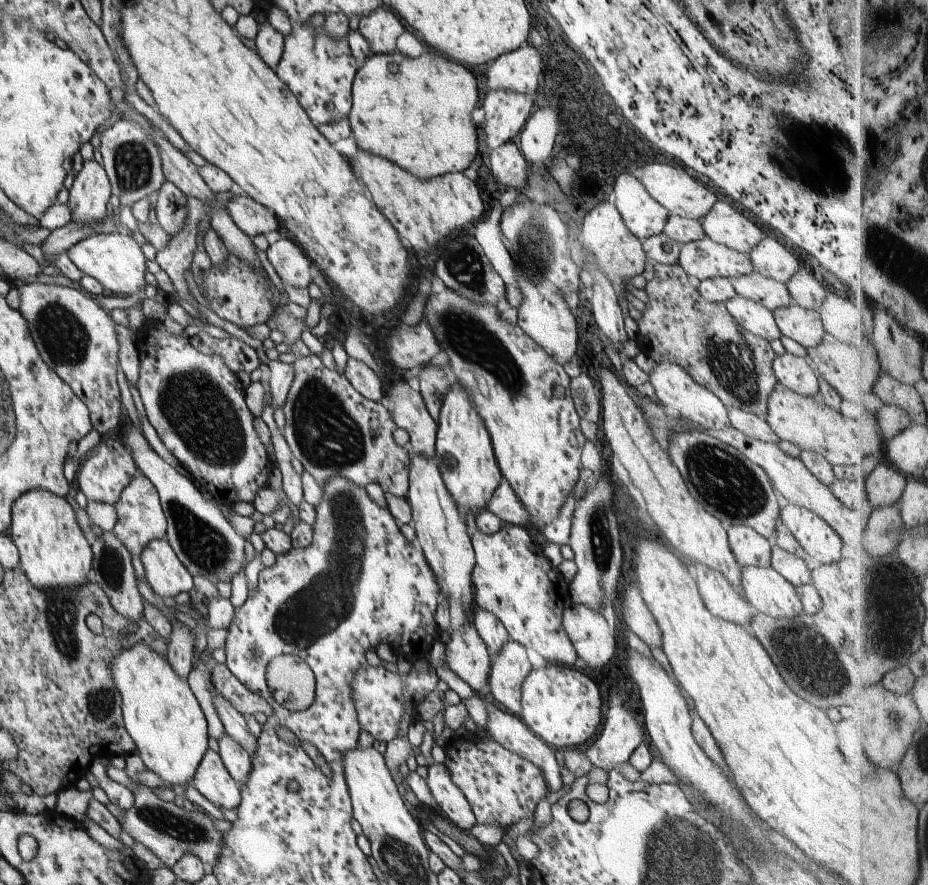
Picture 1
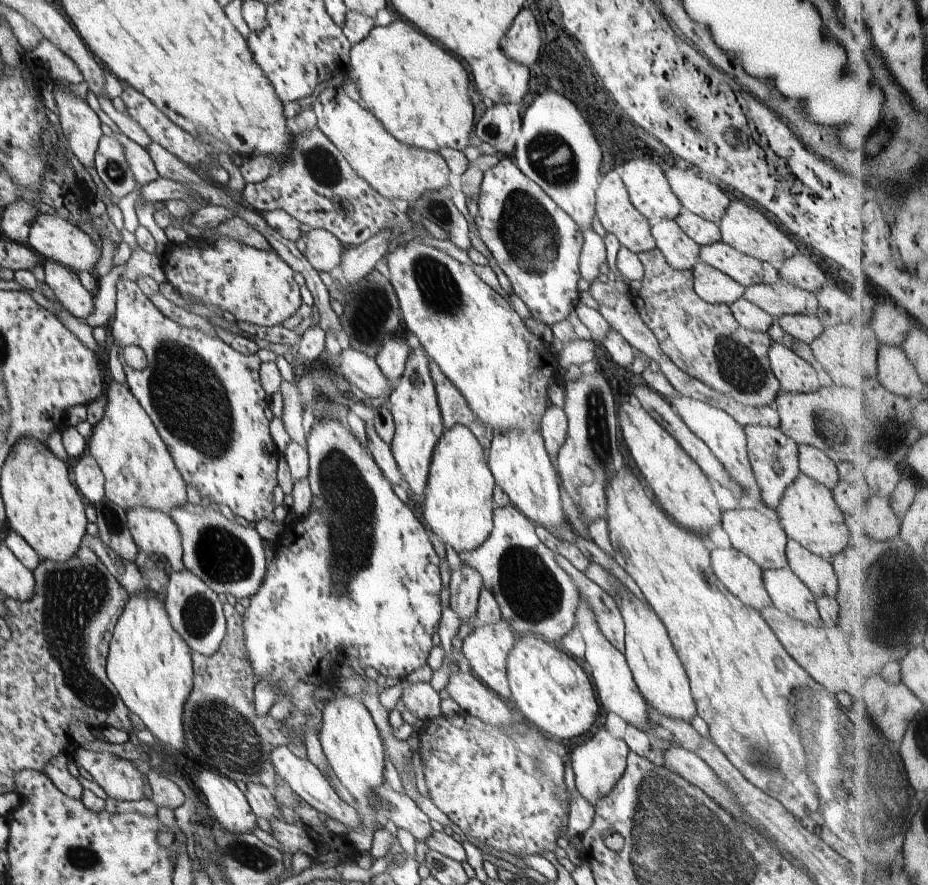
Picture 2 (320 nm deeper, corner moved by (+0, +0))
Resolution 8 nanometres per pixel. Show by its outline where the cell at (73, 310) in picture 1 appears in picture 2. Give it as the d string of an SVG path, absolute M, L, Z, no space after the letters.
M54 260L43 261L45 283L52 288L64 309L81 320L93 309L93 294L84 288L79 275L63 264Z

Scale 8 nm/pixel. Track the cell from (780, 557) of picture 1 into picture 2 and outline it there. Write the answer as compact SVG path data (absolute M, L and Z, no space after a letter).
M788 539L785 555L790 570L810 588L817 597L835 597L838 579L831 561L810 552L794 539Z

